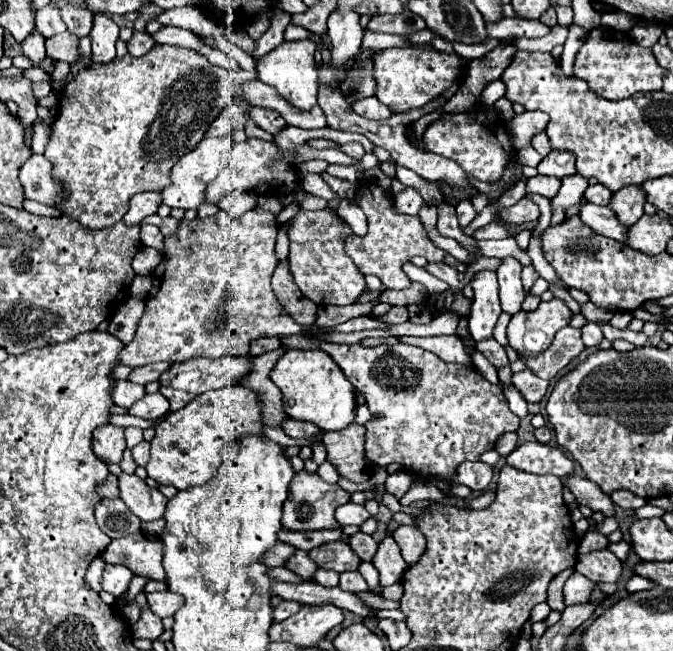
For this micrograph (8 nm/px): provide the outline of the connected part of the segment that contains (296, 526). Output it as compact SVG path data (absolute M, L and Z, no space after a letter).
M298 471L290 483L290 493L284 505L284 517L282 525L288 531L316 531L316 529L334 529L338 527L334 519L336 507L348 503L350 493L346 493L340 485L324 483L316 473Z

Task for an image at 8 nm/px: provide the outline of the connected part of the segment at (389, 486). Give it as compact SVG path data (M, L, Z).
M406 471L392 473L392 475L386 479L386 491L392 493L392 495L396 495L396 497L400 499L400 497L406 495L406 491L408 491L410 485L412 485L412 481L414 481L414 479L406 477Z

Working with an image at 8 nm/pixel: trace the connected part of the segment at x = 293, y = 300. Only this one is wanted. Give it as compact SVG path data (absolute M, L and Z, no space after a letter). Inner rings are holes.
M278 259L278 265L272 275L272 289L280 305L286 309L286 313L290 313L290 317L294 317L298 325L314 325L318 307L298 289L298 285L294 285L288 259Z

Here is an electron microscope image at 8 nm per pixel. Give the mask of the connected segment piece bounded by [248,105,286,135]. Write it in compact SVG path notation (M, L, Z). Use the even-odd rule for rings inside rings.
M250 105L248 115L258 127L262 127L264 131L268 131L272 135L286 127L286 121L282 121L282 115L274 113L274 109L258 109L256 105Z

